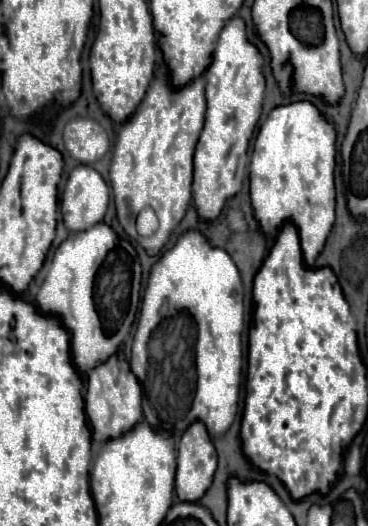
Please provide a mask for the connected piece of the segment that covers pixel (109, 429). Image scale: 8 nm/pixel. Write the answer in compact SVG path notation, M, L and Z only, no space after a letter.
M111 356L105 364L93 368L87 374L85 416L87 416L95 442L105 442L105 440L109 440L109 436L117 436L117 432L125 432L125 428L133 428L133 424L137 424L137 420L143 420L141 386L125 358Z

